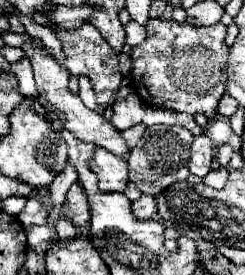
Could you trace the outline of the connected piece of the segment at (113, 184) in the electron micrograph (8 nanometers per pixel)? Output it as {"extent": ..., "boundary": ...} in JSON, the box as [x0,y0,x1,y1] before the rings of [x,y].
{"extent":[89,146,129,192],"boundary":[[[97,146],[89,166],[99,178],[101,192],[123,192],[125,190],[125,186],[129,182],[127,160],[117,158],[109,150],[103,150],[101,146]]]}

